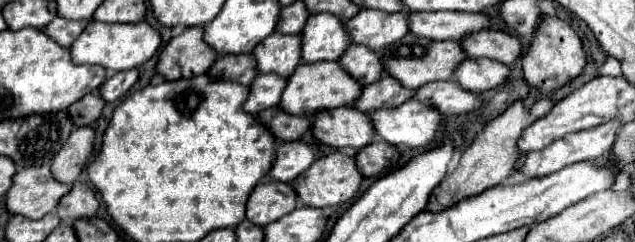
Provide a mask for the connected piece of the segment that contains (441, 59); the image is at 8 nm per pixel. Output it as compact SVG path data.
M407 34L403 40L391 44L385 48L383 52L383 60L387 66L387 74L397 78L405 88L409 90L417 90L423 84L435 82L435 80L451 80L455 68L467 58L467 54L461 50L461 42L435 42L435 40L427 40L421 36L413 36Z

